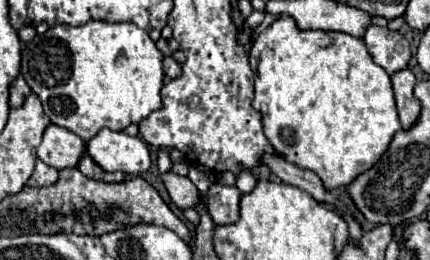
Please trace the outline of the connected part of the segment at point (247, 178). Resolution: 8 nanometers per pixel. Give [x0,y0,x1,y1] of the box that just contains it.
[235,170,257,194]

